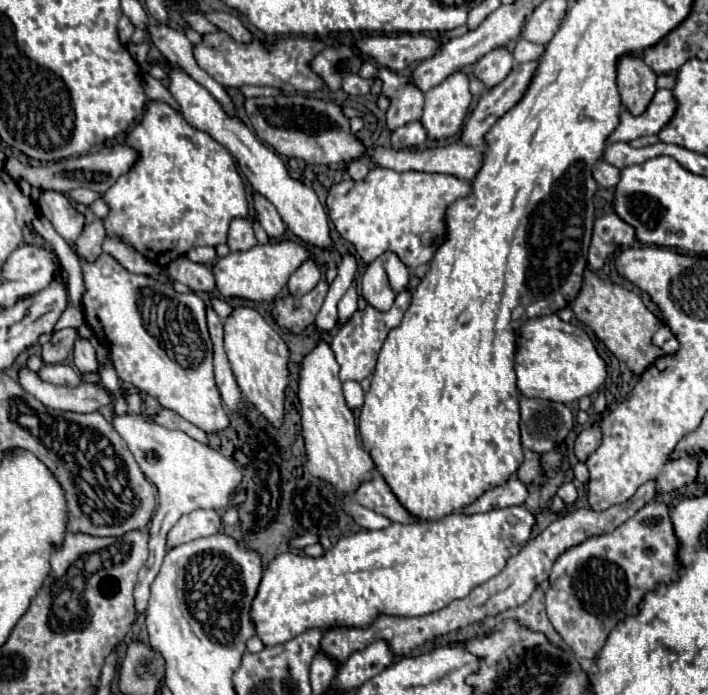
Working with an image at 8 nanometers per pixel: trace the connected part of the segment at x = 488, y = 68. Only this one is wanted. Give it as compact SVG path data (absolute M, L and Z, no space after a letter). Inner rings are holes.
M495 48L475 62L475 78L479 78L485 84L485 90L491 90L495 88L495 84L505 80L511 68L513 68L511 52L507 48Z

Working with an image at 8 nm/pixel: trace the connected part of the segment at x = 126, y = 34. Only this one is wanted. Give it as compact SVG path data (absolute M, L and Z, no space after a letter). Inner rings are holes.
M121 16L117 28L119 28L119 38L121 38L121 42L123 42L123 44L129 44L129 42L131 42L131 36L133 36L133 30L135 30L135 26L131 24L131 20L129 20L127 16Z

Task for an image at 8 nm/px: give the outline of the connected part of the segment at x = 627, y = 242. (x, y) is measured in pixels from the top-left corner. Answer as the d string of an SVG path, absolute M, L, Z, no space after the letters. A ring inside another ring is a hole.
M605 214L597 218L589 246L589 270L601 268L605 258L613 254L617 246L633 246L635 242L635 228L625 220L619 220L619 216Z

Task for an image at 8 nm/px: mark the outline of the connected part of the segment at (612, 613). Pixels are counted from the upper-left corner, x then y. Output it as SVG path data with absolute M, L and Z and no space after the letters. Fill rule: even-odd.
M649 502L645 504L633 518L629 518L623 526L619 526L611 534L591 536L585 542L563 552L549 576L547 590L547 616L565 644L571 644L571 650L581 658L595 658L603 648L611 628L637 612L637 604L645 592L653 590L661 582L673 582L677 578L677 538L673 532L673 524L669 520L669 508L665 502Z

